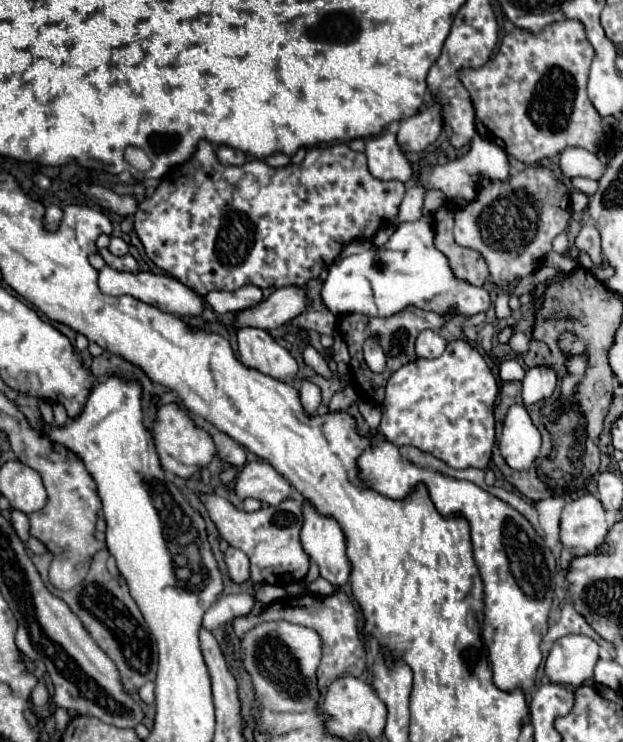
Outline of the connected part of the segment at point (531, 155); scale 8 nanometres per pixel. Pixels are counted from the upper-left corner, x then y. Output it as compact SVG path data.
M564 19L564 21L558 21L558 23L552 23L548 27L544 27L540 33L530 33L526 29L518 29L514 27L510 33L504 35L502 43L500 43L500 49L496 53L496 57L486 63L484 67L480 69L460 69L458 73L458 79L462 81L462 85L466 87L466 91L470 93L470 99L474 103L474 109L476 109L476 131L478 135L482 135L484 139L496 143L498 147L502 147L508 155L516 157L518 161L526 163L526 165L534 165L538 163L540 159L546 159L546 157L554 157L558 155L564 147L568 145L574 145L574 147L582 147L582 149L588 149L592 153L596 153L598 149L602 149L606 145L606 139L604 139L604 127L600 125L600 115L598 111L594 111L594 105L590 103L588 95L586 95L586 81L588 81L588 71L590 71L590 63L594 59L594 47L590 45L588 37L586 37L586 29L584 25L578 21L578 19Z

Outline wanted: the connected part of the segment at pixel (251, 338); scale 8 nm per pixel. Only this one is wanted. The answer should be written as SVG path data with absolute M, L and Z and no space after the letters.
M238 329L238 353L246 367L278 381L292 383L298 373L296 359L262 329Z

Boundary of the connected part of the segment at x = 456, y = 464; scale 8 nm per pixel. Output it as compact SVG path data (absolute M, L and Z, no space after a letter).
M450 341L438 359L416 359L392 373L380 431L394 445L414 445L454 469L486 469L494 447L492 409L497 397L496 379L482 355L466 341Z

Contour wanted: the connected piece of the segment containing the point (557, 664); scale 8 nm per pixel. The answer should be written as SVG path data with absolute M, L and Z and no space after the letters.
M566 635L566 637L554 641L554 645L546 657L546 663L544 663L544 673L548 675L548 679L552 683L560 683L560 685L570 683L570 685L578 687L586 679L592 679L596 661L598 661L598 643L594 643L586 635Z

